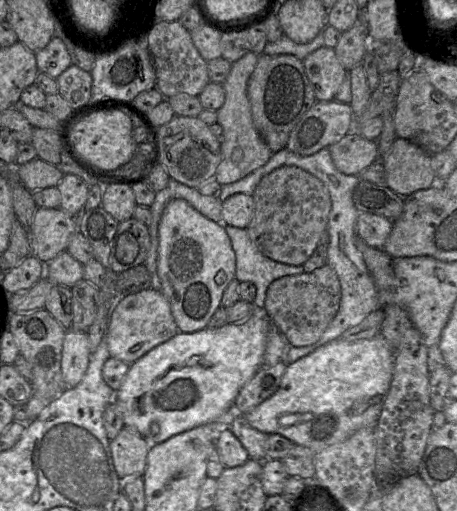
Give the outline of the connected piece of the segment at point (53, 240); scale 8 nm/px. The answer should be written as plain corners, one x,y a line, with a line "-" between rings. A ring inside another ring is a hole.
37,208
31,229
32,254
42,263
49,263
66,251
70,238
78,230
76,218
59,208

